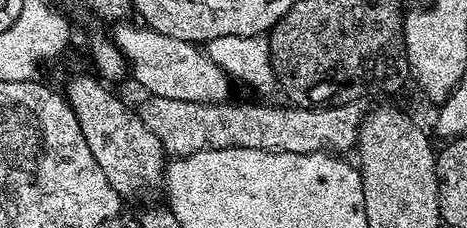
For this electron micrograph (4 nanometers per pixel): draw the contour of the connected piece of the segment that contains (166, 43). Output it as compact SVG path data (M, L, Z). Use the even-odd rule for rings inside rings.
M119 23L115 29L115 37L113 36L113 44L116 45L119 49L119 52L122 53L124 62L129 66L129 73L132 73L135 76L135 81L140 85L144 90L144 94L160 97L161 99L181 99L182 101L192 101L193 103L205 103L206 105L217 105L228 100L227 97L231 93L232 82L229 80L229 75L218 65L213 63L211 57L208 57L206 52L198 44L192 43L190 41L182 41L181 39L173 39L169 35L161 35L157 31L144 27L142 24L134 23L135 25L123 25L127 23Z

